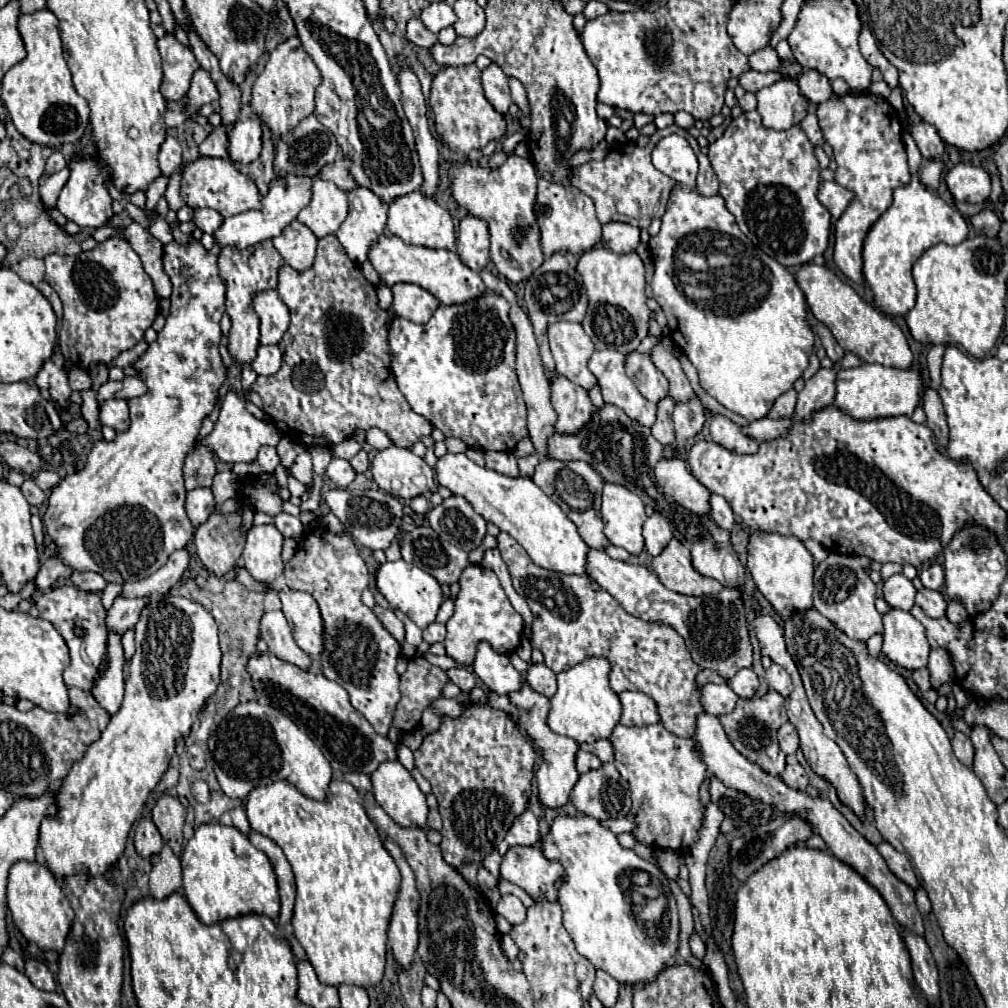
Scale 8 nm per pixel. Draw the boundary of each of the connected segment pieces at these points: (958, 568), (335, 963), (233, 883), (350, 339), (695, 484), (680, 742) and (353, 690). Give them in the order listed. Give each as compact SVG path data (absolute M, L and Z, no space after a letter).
M965 524L953 540L943 550L945 562L945 590L949 600L959 600L965 604L967 612L975 616L975 612L985 612L999 596L999 584L1003 584L1007 576L1007 554L999 536L981 524Z
M279 780L269 786L253 788L249 792L245 810L251 830L275 840L293 868L297 898L291 924L295 938L305 948L307 960L319 976L319 982L329 986L355 984L363 988L379 984L385 970L387 928L401 876L397 864L385 850L375 824L369 820L363 808L361 794L351 784L333 780L329 784L327 800L317 802L301 794L291 782Z
M203 824L189 838L183 854L183 896L203 924L217 924L243 914L279 916L279 892L271 862L237 828Z
M333 234L319 240L313 268L307 272L295 272L285 264L279 270L277 292L291 312L291 326L279 342L279 348L283 350L283 366L273 376L257 376L253 390L261 396L263 410L273 418L273 424L283 436L307 448L329 448L337 442L349 440L359 428L379 428L391 438L391 442L397 442L399 448L407 450L425 436L431 436L433 426L409 408L391 372L391 354L387 344L391 310L383 310L379 306L375 286L363 278L357 264L345 254Z
M663 456L655 466L655 478L663 492L683 508L691 510L693 514L709 512L709 490L697 478L693 478L683 458Z
M661 722L643 728L627 728L617 724L609 736L615 748L615 768L629 782L633 800L633 816L639 842L663 844L675 852L691 850L703 828L705 806L699 798L699 788L707 776L707 766L701 760L699 746L693 738L679 738L665 730Z
M315 528L305 532L295 556L285 564L287 586L309 592L321 610L323 618L323 650L319 654L319 672L341 684L353 708L367 718L375 732L387 736L395 706L399 702L399 674L395 672L401 644L383 628L381 620L359 598L367 588L369 574L351 536L335 536Z

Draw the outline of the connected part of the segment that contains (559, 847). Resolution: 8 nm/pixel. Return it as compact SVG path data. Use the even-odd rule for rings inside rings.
M555 816L547 836L543 838L541 850L547 860L557 860L565 868L559 882L559 904L563 908L563 924L571 934L577 952L595 968L611 974L619 984L645 984L655 980L667 966L667 960L677 952L679 942L677 906L663 872L653 862L623 848L617 842L617 836L591 816ZM643 874L647 876L645 882L641 880Z

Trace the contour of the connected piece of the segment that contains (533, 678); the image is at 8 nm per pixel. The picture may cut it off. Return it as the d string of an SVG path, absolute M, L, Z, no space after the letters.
M533 664L527 670L525 678L527 678L527 684L535 692L539 692L539 694L543 694L547 698L553 698L555 690L557 690L557 682L555 682L555 672L551 668L547 668L545 664Z

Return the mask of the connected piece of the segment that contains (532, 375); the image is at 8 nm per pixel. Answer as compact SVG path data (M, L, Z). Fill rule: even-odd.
M487 270L481 272L481 278L483 278L483 282L485 282L487 288L495 288L495 292L499 292L501 296L505 296L509 300L509 304L511 304L511 322L515 324L515 332L517 332L517 376L519 376L519 384L521 384L521 390L523 390L525 404L527 404L529 438L531 438L537 454L541 458L547 458L549 456L549 452L547 452L547 440L555 432L557 414L555 414L555 408L551 404L551 386L549 386L549 380L547 380L547 376L543 372L543 366L541 366L541 356L539 356L539 348L537 348L537 342L535 342L535 336L533 336L531 322L529 322L527 314L517 306L515 294L513 294L513 290L509 288L509 284L503 278L493 276Z

